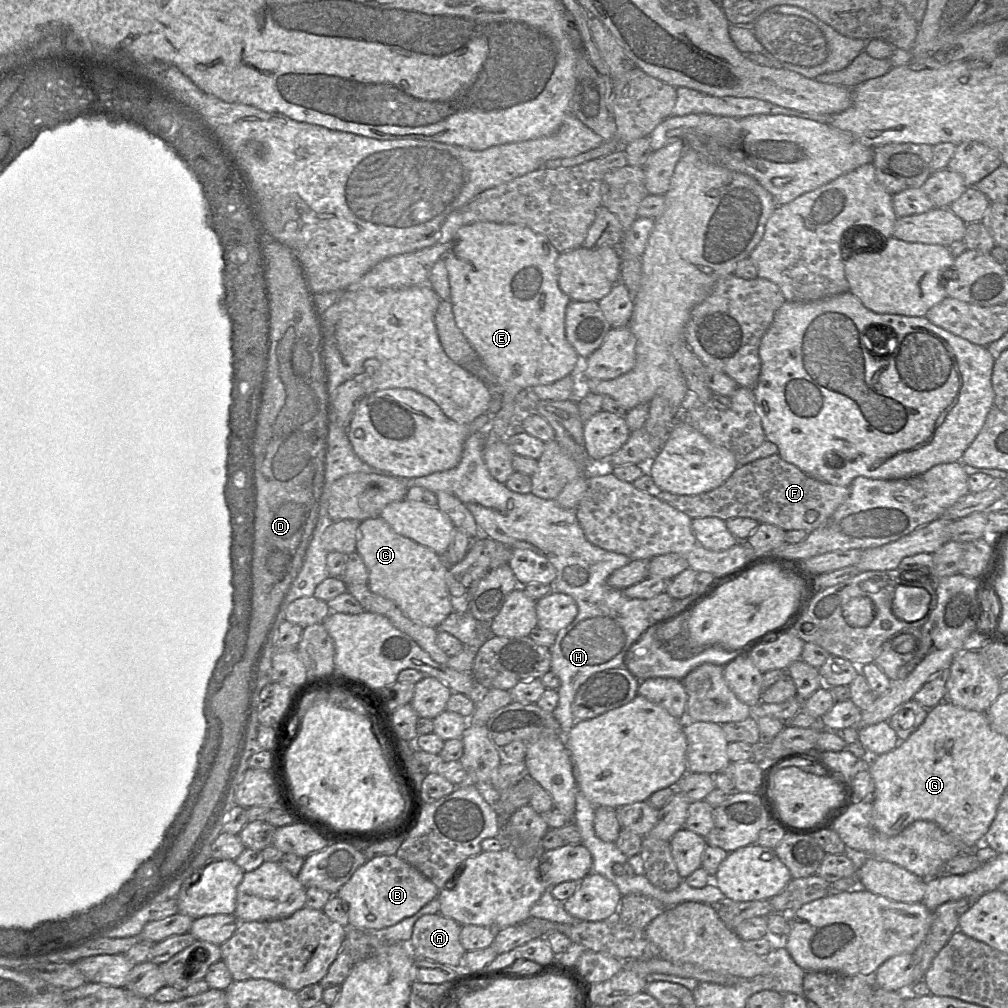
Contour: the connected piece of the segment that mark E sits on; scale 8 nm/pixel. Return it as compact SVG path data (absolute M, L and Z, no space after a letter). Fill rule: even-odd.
M476 222L460 228L448 243L449 249L441 258L445 260L445 267L448 272L448 281L450 284L449 301L452 305L456 325L489 372L498 380L501 386L502 403L515 402L515 397L522 390L531 390L535 386L552 384L565 376L571 375L574 369L579 368L581 358L570 345L565 334L565 311L570 298L560 290L558 285L556 260L559 252L545 236L519 224Z

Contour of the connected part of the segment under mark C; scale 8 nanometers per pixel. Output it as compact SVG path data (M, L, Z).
M381 517L359 522L356 551L368 569L368 587L370 590L392 601L412 621L437 628L453 612L446 583L446 574L450 566L445 559L433 550L397 534Z

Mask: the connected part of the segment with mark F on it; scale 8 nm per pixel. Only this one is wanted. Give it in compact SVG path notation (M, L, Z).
M779 454L738 466L718 488L699 495L677 495L662 491L657 497L691 519L717 517L727 520L748 517L759 523L773 524L785 531L805 530L810 533L820 527L843 504L850 494L846 486L816 480L784 461Z

